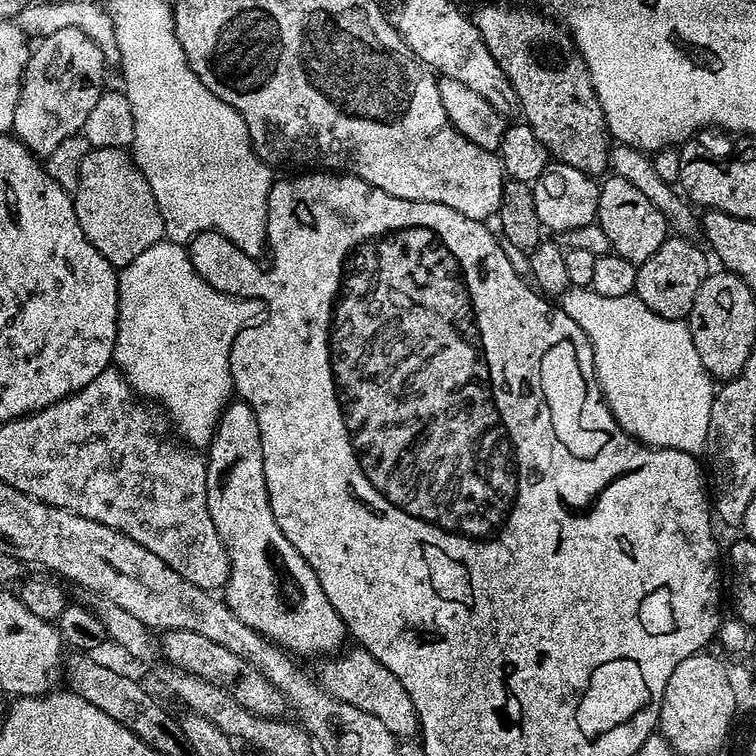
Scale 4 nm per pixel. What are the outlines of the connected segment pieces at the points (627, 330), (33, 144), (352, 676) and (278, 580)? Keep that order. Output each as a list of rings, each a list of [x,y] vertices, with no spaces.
[[[569,287],[568,291],[563,293],[562,300],[564,300],[562,301],[564,312],[570,314],[570,318],[574,318],[574,322],[578,322],[578,326],[582,326],[582,330],[590,342],[594,354],[594,366],[596,367],[595,383],[600,384],[601,390],[604,391],[604,400],[608,403],[607,411],[620,423],[621,428],[625,432],[629,432],[641,444],[648,444],[651,448],[678,449],[695,456],[703,453],[709,434],[710,407],[713,406],[715,387],[713,377],[702,365],[701,355],[698,354],[697,344],[693,340],[693,335],[690,334],[687,323],[684,320],[671,320],[654,314],[654,310],[650,310],[646,306],[646,302],[642,302],[635,294],[622,298],[605,298],[603,294],[591,290],[585,291],[583,288]]]
[[[77,28],[58,30],[37,44],[31,49],[24,68],[11,131],[33,156],[46,158],[54,154],[54,149],[66,142],[66,138],[83,129],[94,102],[98,102],[100,93],[105,91],[106,65],[98,46]]]
[[[350,648],[321,663],[324,665],[320,668],[320,676],[318,675],[320,687],[329,692],[334,700],[358,706],[358,710],[366,710],[366,714],[374,714],[374,718],[379,718],[386,730],[390,730],[390,734],[397,738],[415,737],[420,730],[418,714],[402,682],[398,682],[398,678],[394,678],[394,674],[390,674],[390,670],[386,670],[386,666],[382,666],[382,662],[378,662],[378,658],[374,658],[374,654],[370,654],[365,648]]]
[[[233,399],[221,412],[212,443],[206,448],[206,463],[206,498],[210,518],[214,518],[214,526],[222,538],[224,549],[228,552],[230,566],[228,582],[222,589],[224,603],[242,622],[246,622],[246,626],[250,626],[272,643],[280,645],[293,657],[328,658],[339,653],[345,647],[344,623],[338,610],[330,606],[330,598],[326,598],[326,590],[322,590],[318,574],[314,574],[310,562],[306,562],[306,558],[302,558],[302,554],[298,554],[298,550],[290,546],[290,538],[282,534],[282,526],[278,526],[274,510],[270,510],[258,418],[254,418],[254,410],[244,400]]]

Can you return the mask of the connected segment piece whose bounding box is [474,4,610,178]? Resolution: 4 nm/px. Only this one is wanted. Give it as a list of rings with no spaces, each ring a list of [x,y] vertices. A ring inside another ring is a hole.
[[[484,4],[474,12],[474,19],[486,50],[490,50],[494,62],[498,62],[502,74],[506,74],[506,78],[514,86],[519,111],[524,111],[523,123],[530,125],[534,134],[538,134],[538,142],[546,146],[549,157],[566,166],[574,166],[574,170],[582,170],[582,174],[587,176],[603,177],[610,168],[608,123],[588,77],[584,59],[576,51],[567,31],[557,21],[528,6],[511,8],[508,4]]]

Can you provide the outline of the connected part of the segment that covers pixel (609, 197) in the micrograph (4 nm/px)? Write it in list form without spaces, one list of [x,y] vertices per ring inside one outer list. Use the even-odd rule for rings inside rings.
[[[615,174],[609,175],[600,184],[596,219],[606,238],[610,238],[612,251],[637,266],[646,262],[646,258],[650,258],[650,254],[654,254],[654,250],[658,250],[658,246],[662,246],[662,242],[670,235],[668,221],[657,206],[650,202],[650,198],[646,198],[646,195],[632,186],[626,178]]]

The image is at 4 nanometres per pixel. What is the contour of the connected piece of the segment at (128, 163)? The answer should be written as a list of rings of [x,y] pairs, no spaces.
[[[89,147],[78,174],[78,190],[72,196],[72,205],[78,214],[78,226],[82,226],[82,234],[86,234],[90,246],[117,270],[134,262],[142,250],[150,250],[150,246],[165,239],[154,190],[150,190],[150,182],[146,182],[136,161],[123,148]]]

